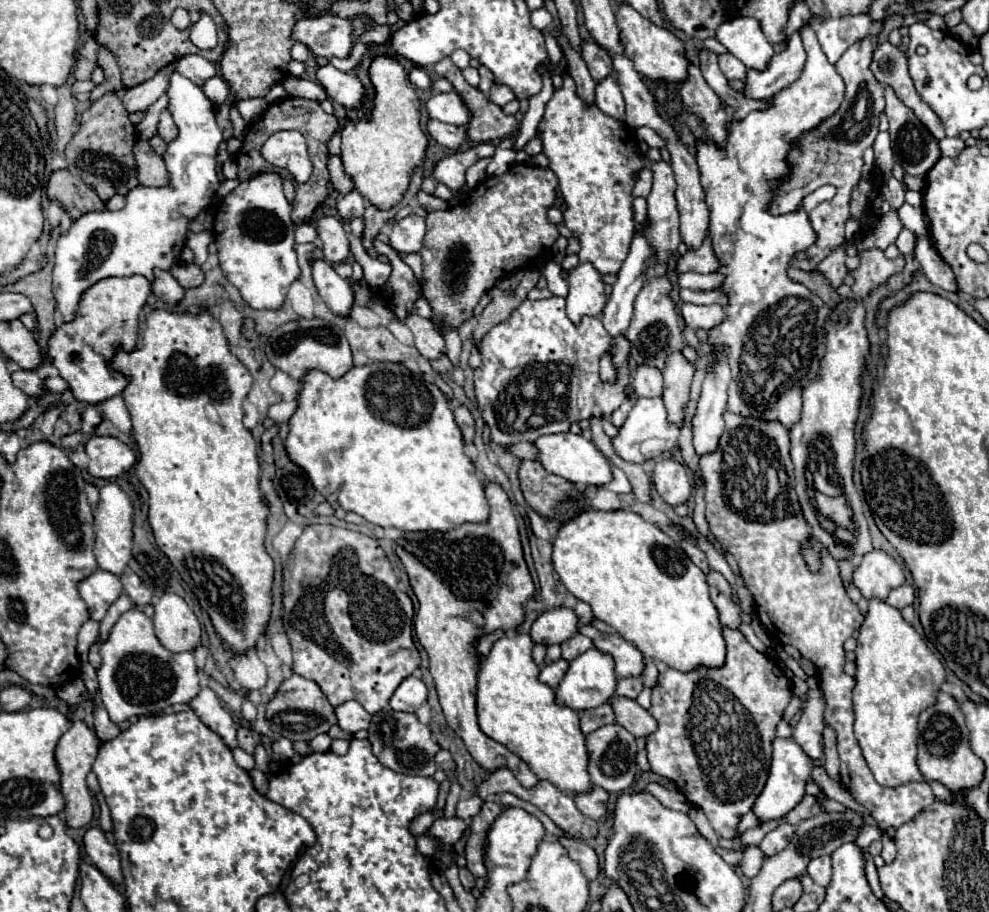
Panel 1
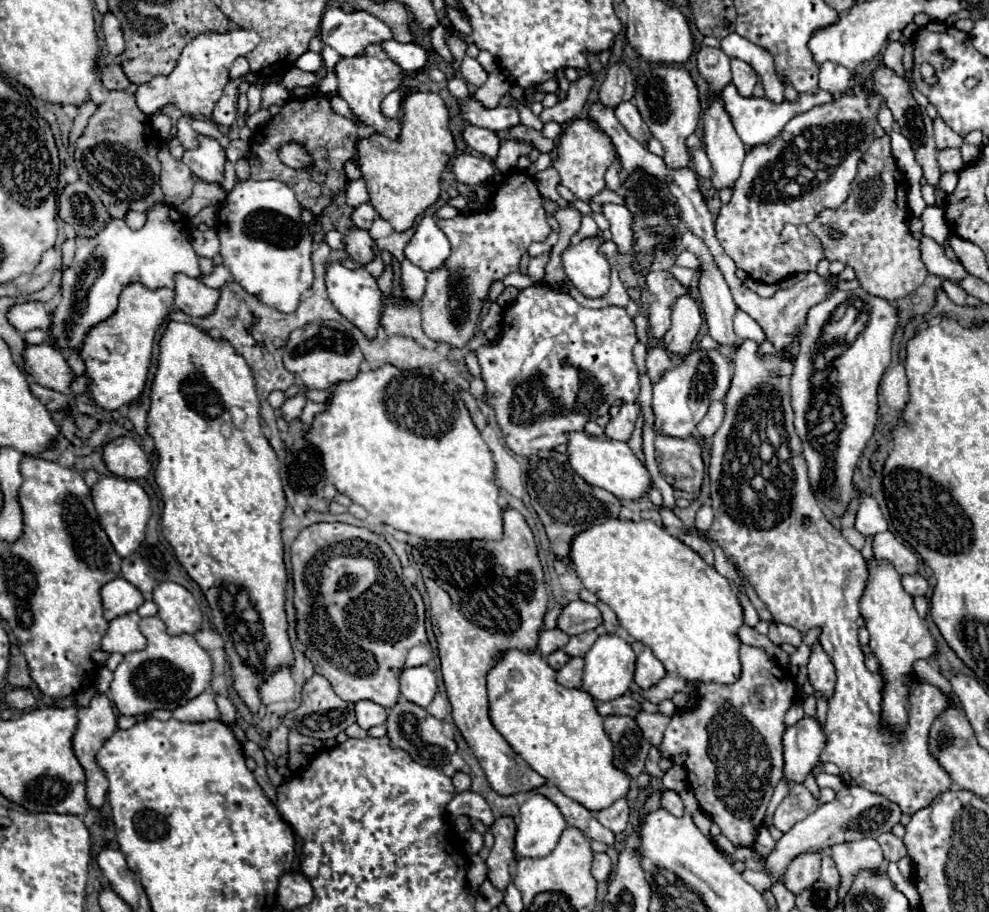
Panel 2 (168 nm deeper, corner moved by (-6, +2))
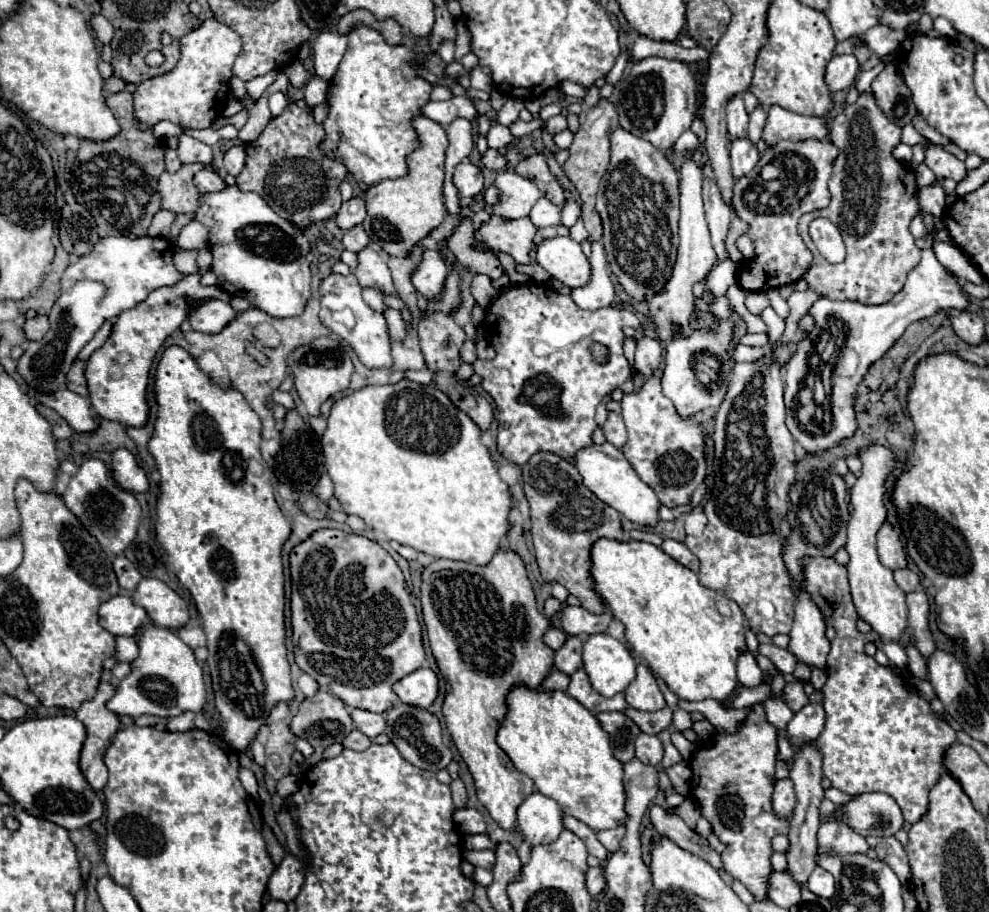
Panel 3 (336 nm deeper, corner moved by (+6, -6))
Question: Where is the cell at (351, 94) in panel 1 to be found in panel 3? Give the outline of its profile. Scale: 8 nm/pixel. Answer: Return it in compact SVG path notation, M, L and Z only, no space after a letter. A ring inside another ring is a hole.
M360 25L352 35L348 35L348 51L340 61L336 75L328 87L328 119L322 123L326 131L326 141L320 149L334 159L340 159L348 171L360 179L366 187L382 181L382 179L396 179L406 175L406 155L416 149L416 133L410 125L410 119L420 113L420 107L430 101L432 85L422 79L414 69L412 63L418 63L418 57L404 45L392 47L386 45L382 35L370 27Z

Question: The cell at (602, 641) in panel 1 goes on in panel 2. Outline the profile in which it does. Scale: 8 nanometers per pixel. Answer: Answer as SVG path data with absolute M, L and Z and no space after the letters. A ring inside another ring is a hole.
M632 643L638 661L636 661L636 673L634 673L634 683L640 689L650 689L656 687L658 681L666 675L664 665L654 657L654 653L650 651L650 647L642 645L642 643Z

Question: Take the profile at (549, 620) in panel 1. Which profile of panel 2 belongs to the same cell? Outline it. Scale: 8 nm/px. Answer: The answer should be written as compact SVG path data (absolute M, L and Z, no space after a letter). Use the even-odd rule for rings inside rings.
M578 599L564 607L564 611L558 619L558 629L562 629L568 635L580 635L584 631L600 627L602 623L604 623L604 619L602 619L602 613L598 611L598 607Z

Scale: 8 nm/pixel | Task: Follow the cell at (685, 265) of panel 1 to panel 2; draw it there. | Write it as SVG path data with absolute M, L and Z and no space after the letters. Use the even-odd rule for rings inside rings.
M856 85L848 95L792 117L776 139L746 153L740 179L732 191L732 201L722 205L716 219L716 239L750 279L760 283L780 283L796 273L816 271L818 261L824 259L824 251L822 243L810 233L808 223L824 207L836 209L848 199L858 161L876 137L874 125L880 103L880 95L868 97L868 93ZM792 179L802 187L800 197L794 199L780 193ZM786 223L798 227L802 235L800 241L780 239Z

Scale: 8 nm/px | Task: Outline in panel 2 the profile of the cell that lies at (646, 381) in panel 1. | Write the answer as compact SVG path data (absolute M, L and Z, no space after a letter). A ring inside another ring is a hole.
M652 347L646 355L646 373L650 375L652 383L656 383L668 369L672 369L672 359L664 347Z

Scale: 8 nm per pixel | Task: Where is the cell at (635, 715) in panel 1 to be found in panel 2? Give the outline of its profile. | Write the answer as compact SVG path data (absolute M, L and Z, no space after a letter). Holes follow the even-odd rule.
M642 711L642 713L638 713L636 721L638 721L638 725L640 725L642 733L644 733L644 739L646 739L652 747L658 749L660 743L662 743L664 731L666 731L666 727L668 727L668 723L670 723L670 717L662 715L662 713L656 713L656 715L654 715L654 713Z

